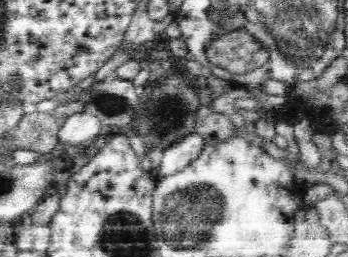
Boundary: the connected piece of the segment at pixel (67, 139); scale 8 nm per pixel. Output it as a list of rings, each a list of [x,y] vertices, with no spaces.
[[[84,112],[69,116],[61,126],[58,137],[63,143],[82,146],[87,145],[105,131],[105,124],[90,112]]]

